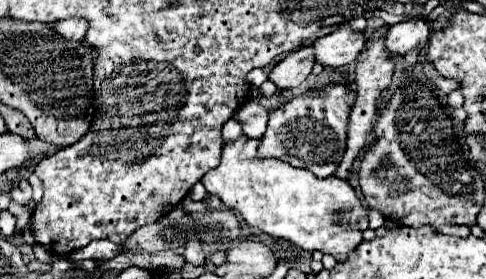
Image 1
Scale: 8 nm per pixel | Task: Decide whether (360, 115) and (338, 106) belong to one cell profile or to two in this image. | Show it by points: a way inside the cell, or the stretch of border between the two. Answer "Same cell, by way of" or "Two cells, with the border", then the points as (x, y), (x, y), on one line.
Two cells, with the border (334, 175), (346, 148), (347, 126), (349, 114), (356, 96), (355, 92)

